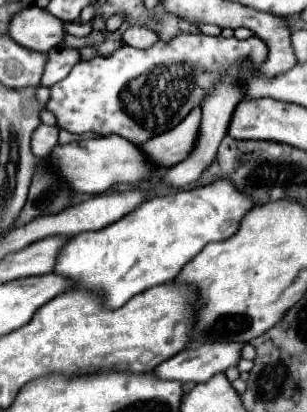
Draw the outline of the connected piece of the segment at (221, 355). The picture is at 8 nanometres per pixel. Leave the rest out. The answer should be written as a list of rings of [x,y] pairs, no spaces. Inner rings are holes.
[[[237,341],[187,347],[179,351],[175,357],[157,365],[155,375],[159,379],[203,383],[209,381],[213,375],[225,373],[229,367],[235,367],[241,359],[241,349],[243,343]]]

